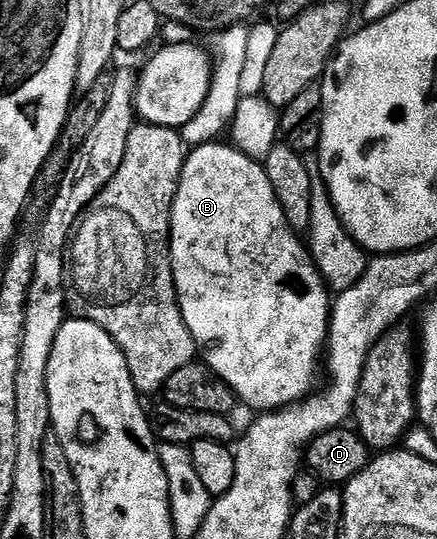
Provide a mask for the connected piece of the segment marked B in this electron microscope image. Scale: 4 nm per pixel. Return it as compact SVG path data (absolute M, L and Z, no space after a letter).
M222 140L205 142L203 146L193 147L186 155L186 163L178 181L178 191L172 195L174 203L170 218L170 267L174 273L174 287L178 293L178 307L201 361L233 388L234 397L239 403L247 402L254 412L269 412L301 401L311 391L314 368L317 364L319 367L320 353L323 351L326 331L329 329L332 294L326 279L322 277L317 264L311 258L309 249L288 224L284 208L280 208L280 200L276 200L276 192L272 192L272 180L268 180L265 165L250 159L233 144L225 144Z

